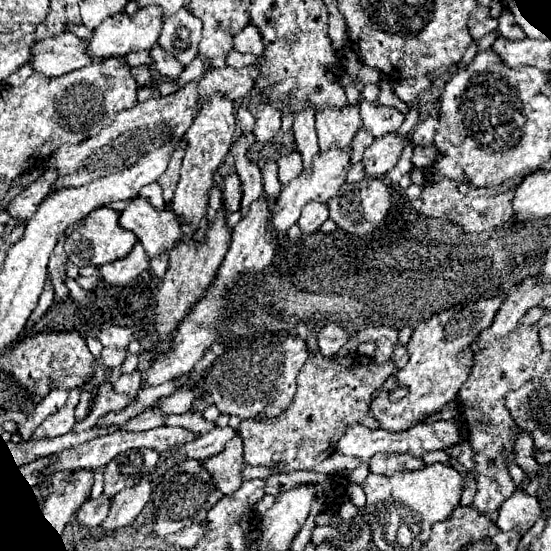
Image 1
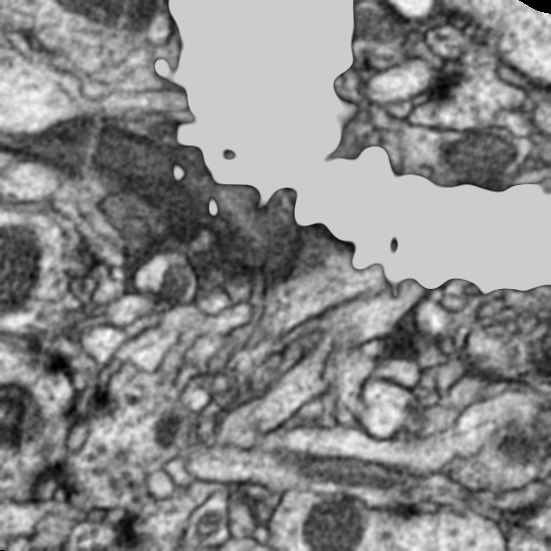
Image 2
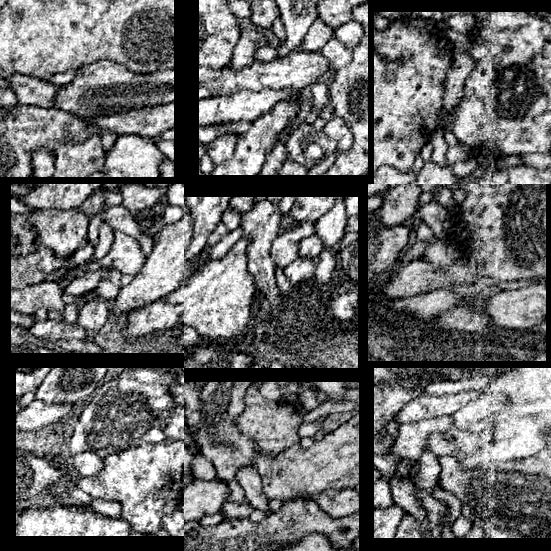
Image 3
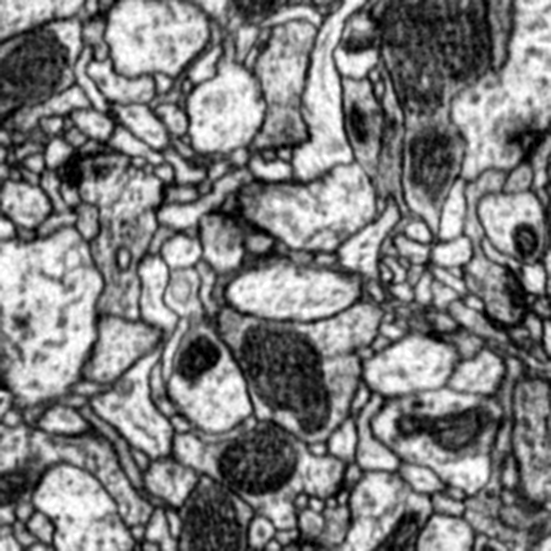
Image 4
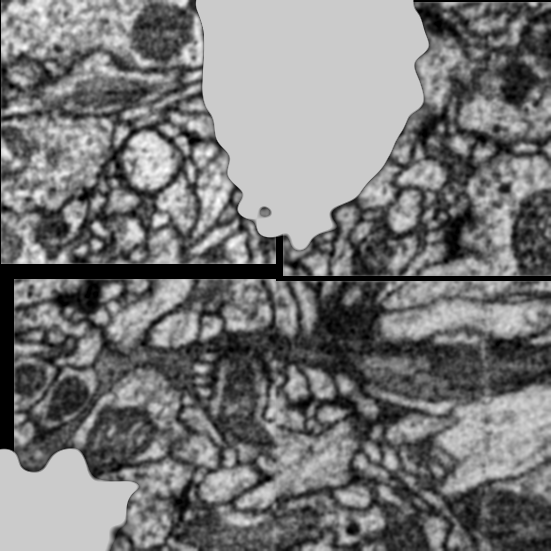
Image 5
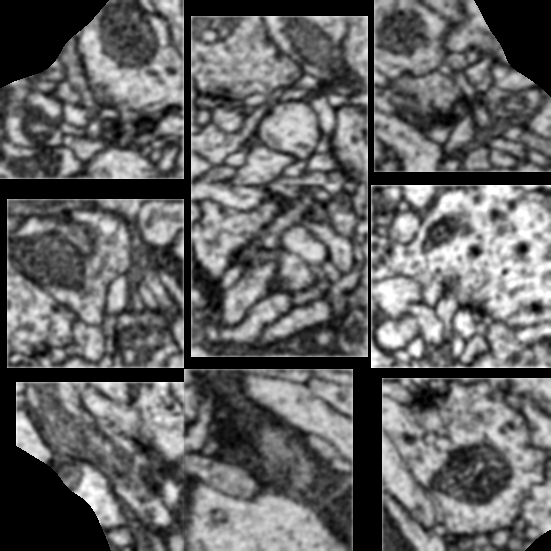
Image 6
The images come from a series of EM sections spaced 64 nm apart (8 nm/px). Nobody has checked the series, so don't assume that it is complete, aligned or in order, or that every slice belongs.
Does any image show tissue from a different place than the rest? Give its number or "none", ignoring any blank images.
4

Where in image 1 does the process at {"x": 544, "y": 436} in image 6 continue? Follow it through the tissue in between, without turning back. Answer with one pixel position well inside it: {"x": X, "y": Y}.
{"x": 522, "y": 52}

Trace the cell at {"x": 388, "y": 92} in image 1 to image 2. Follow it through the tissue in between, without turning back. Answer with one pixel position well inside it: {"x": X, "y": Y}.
{"x": 79, "y": 326}

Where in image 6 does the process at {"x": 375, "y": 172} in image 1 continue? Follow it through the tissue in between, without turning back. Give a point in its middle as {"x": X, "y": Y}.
{"x": 389, "y": 335}

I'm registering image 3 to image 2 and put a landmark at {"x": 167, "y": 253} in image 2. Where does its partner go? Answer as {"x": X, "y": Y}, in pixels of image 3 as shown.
{"x": 381, "y": 267}

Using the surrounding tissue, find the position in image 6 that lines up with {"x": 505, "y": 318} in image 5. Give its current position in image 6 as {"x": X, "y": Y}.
{"x": 407, "y": 492}

